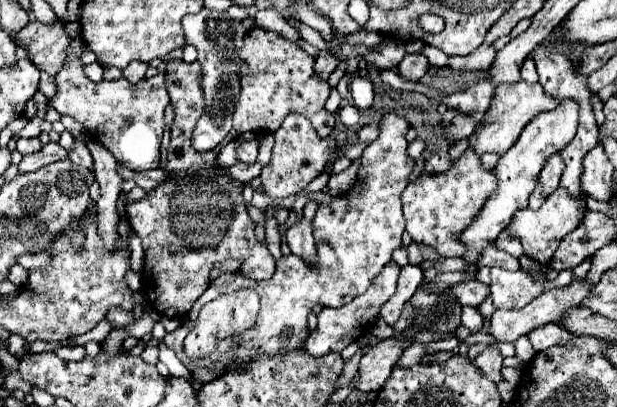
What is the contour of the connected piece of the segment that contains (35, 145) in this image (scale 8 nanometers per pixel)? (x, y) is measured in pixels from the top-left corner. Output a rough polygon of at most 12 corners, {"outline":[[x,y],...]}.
{"outline":[[38,137],[18,139],[16,149],[22,155],[40,151]]}

